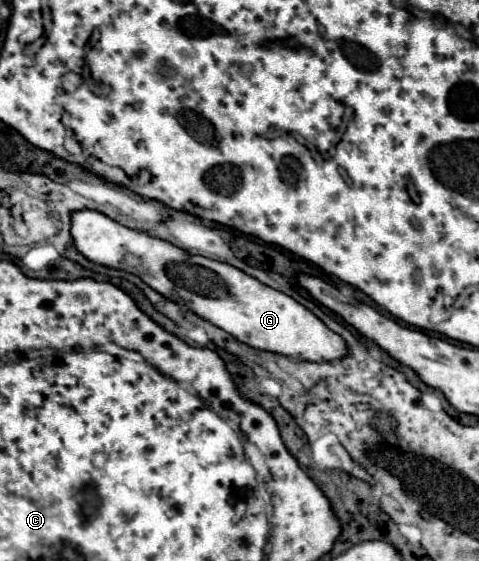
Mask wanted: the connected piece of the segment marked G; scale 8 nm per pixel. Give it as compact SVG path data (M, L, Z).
M96 210L72 214L72 238L78 252L82 252L88 260L140 276L150 288L168 300L182 300L194 314L222 328L238 342L306 362L334 362L346 356L346 342L342 336L330 332L330 328L322 324L314 312L284 292L258 282L230 264L188 254L186 250L160 238L152 238L146 232L116 224Z

